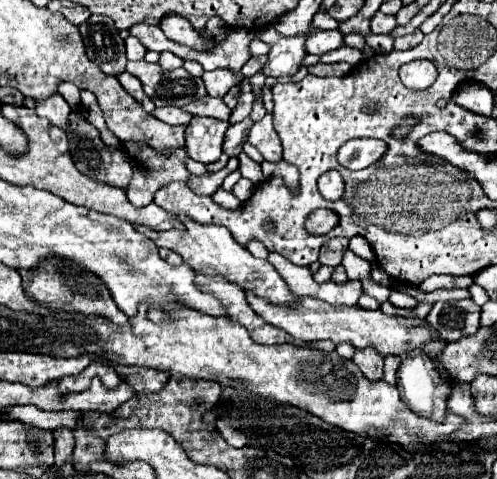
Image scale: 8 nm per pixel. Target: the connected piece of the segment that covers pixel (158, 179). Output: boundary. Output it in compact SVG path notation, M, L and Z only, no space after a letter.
M122 142L120 150L126 152L126 158L134 168L134 180L130 188L126 188L126 196L134 206L148 206L154 202L158 188L170 182L188 182L192 176L186 170L188 154L184 148L178 148L174 156L158 156L152 148L126 148L126 142Z

